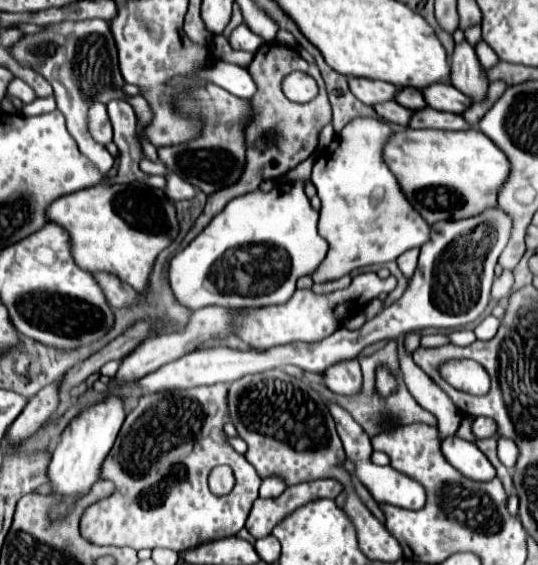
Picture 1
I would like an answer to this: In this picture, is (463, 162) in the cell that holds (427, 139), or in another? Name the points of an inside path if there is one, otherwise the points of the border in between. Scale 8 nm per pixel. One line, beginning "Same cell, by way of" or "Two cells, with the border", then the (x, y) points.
Same cell, by way of (444, 141)

